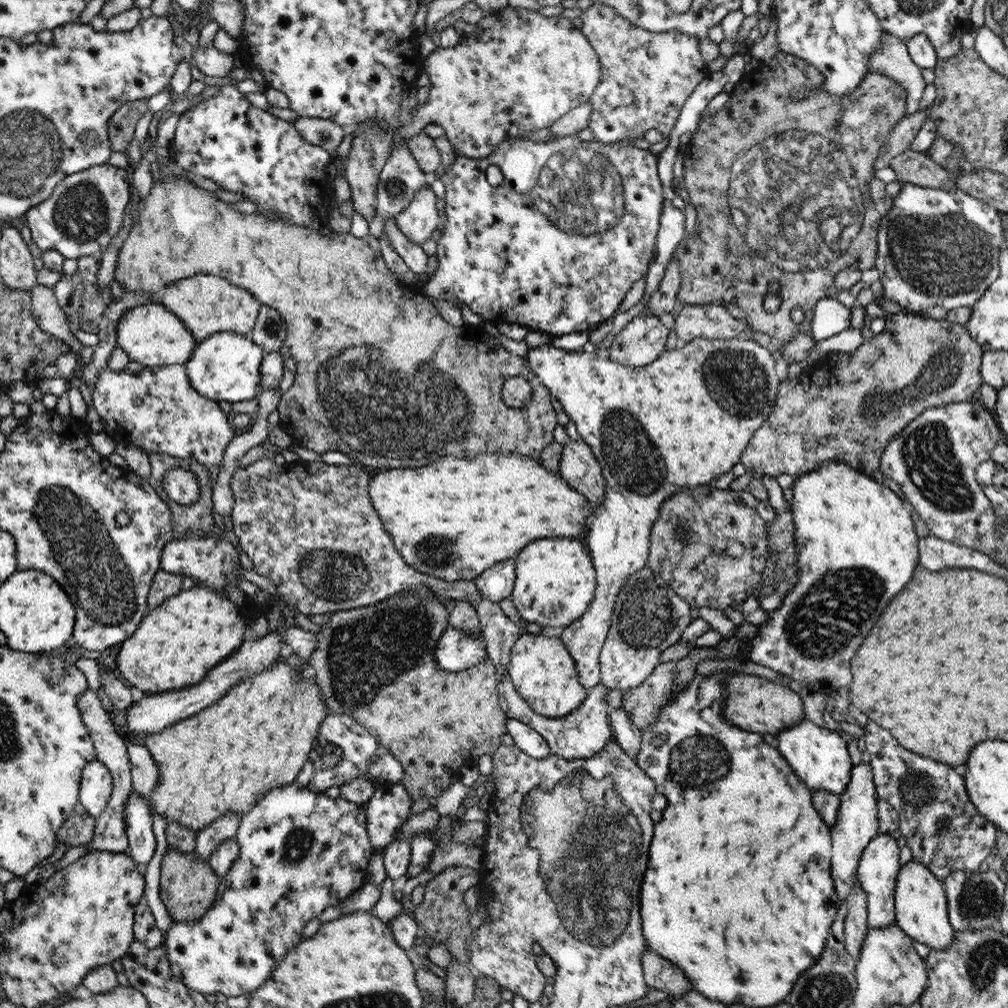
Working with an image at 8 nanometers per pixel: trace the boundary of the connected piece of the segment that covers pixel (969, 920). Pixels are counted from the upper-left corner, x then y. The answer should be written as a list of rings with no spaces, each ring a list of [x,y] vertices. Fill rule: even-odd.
[[[994,869],[987,872],[952,872],[950,877],[942,881],[946,891],[946,904],[948,905],[948,921],[955,931],[966,929],[984,929],[991,927],[992,923],[999,918],[1003,908],[1005,884],[1000,880]]]

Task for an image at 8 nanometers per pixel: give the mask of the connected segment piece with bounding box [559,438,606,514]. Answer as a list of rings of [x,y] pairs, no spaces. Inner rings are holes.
[[[571,439],[563,446],[559,473],[570,487],[586,496],[592,514],[596,514],[606,495],[606,482],[600,463],[584,439]]]

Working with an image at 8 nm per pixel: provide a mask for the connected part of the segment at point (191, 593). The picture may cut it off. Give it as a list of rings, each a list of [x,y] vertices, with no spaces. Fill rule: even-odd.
[[[197,585],[152,609],[137,632],[121,646],[116,660],[120,670],[137,693],[164,693],[198,684],[230,654],[241,648],[248,635],[246,615],[228,596]]]

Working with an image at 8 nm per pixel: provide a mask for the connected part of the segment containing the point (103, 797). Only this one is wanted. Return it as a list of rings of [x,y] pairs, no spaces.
[[[94,760],[85,766],[81,783],[81,804],[95,820],[107,808],[112,795],[112,776],[108,768]]]

